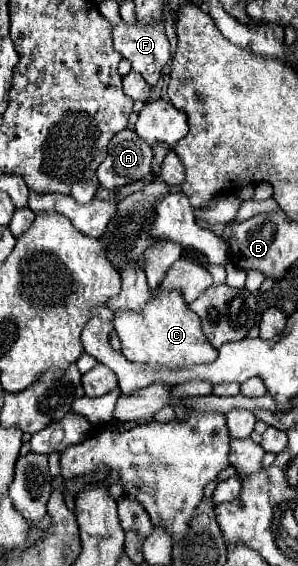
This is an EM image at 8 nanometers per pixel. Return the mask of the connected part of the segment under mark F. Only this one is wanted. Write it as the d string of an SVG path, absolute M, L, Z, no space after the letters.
M160 19L150 25L120 21L112 27L114 49L132 63L132 69L140 73L148 85L156 85L164 65L170 61L170 43L164 25L164 19Z

